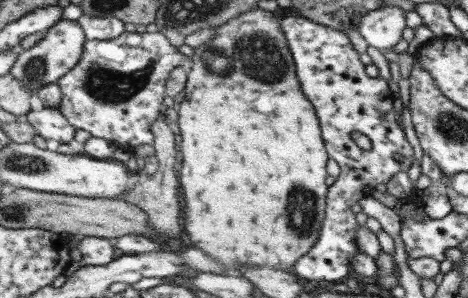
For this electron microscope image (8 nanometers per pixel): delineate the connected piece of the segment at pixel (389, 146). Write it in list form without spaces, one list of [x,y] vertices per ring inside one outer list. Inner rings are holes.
[[[301,16],[282,18],[280,23],[289,50],[294,50],[293,62],[298,62],[301,90],[310,94],[309,101],[314,102],[313,109],[318,110],[318,118],[322,118],[322,138],[327,158],[335,160],[340,169],[334,182],[327,186],[326,218],[321,222],[317,241],[312,249],[297,260],[291,272],[308,280],[341,282],[351,272],[348,259],[354,252],[359,252],[354,241],[358,224],[350,206],[370,195],[376,184],[386,184],[397,172],[407,171],[412,164],[413,150],[396,123],[392,110],[394,96],[387,82],[364,73],[365,65],[358,59],[359,54],[344,33]],[[350,132],[367,136],[371,142],[370,150],[358,148],[350,139]],[[394,154],[399,154],[402,161],[396,161]]]

